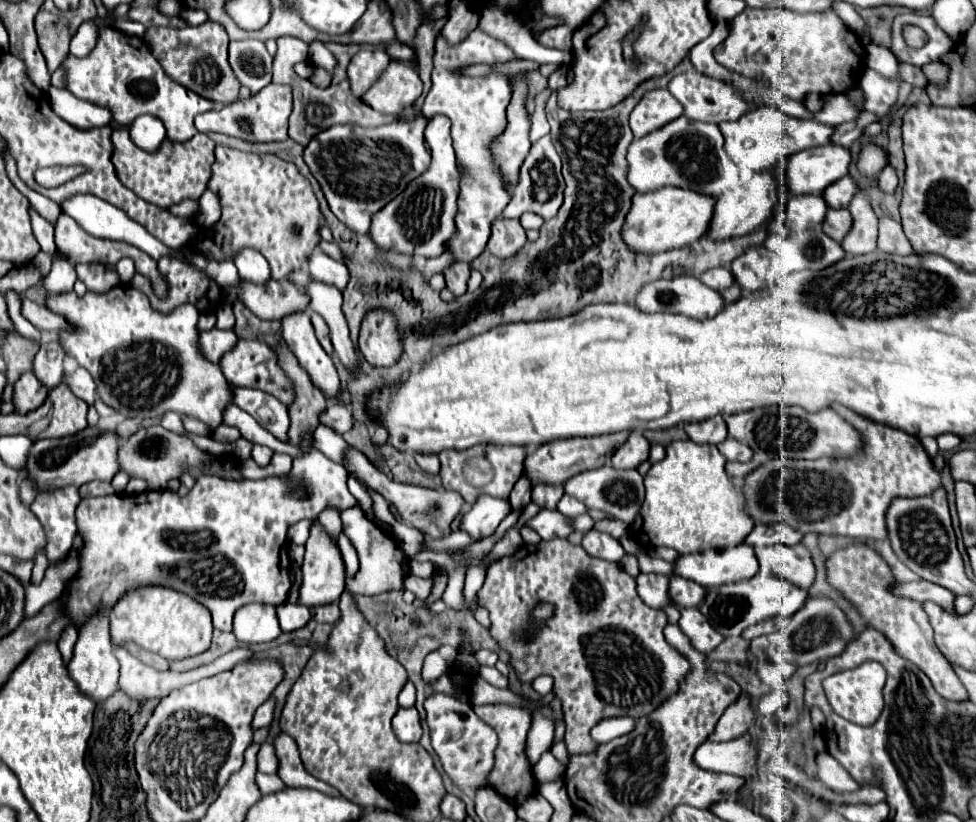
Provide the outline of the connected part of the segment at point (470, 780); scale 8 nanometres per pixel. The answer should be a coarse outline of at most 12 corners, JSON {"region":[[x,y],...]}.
{"region":[[424,701],[432,747],[446,775],[478,791],[498,735],[468,703]]}

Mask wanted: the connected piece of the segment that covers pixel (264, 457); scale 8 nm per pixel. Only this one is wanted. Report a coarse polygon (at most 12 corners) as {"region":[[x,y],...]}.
{"region":[[254,445],[251,457],[266,467],[272,457],[272,449]]}

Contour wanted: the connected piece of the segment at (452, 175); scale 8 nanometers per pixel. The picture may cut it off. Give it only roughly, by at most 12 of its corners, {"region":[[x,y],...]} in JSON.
{"region":[[444,115],[430,169],[372,215],[384,251],[438,257],[456,231],[460,173]]}

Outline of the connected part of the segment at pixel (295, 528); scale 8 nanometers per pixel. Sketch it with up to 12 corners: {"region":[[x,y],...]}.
{"region":[[312,519],[292,525],[288,539],[304,545],[310,533]]}

